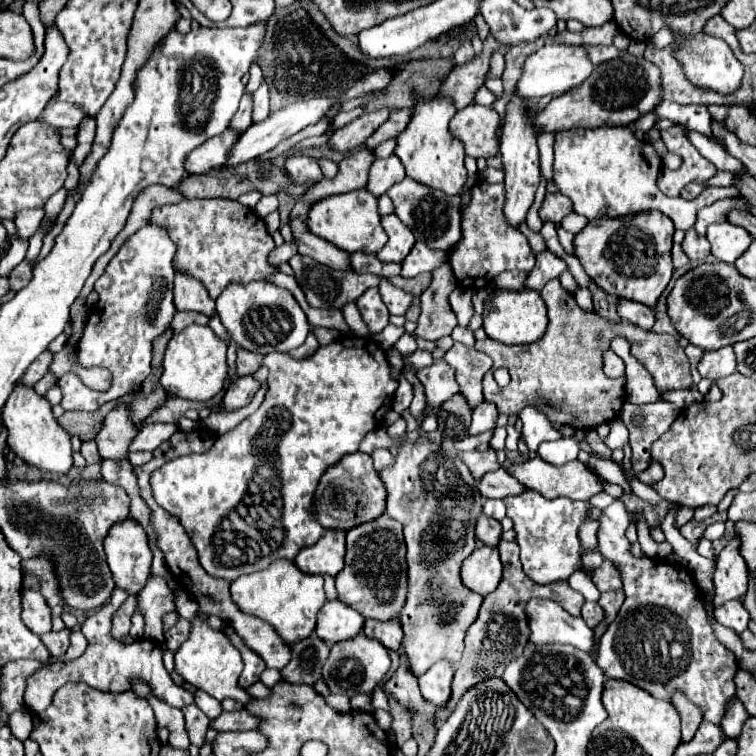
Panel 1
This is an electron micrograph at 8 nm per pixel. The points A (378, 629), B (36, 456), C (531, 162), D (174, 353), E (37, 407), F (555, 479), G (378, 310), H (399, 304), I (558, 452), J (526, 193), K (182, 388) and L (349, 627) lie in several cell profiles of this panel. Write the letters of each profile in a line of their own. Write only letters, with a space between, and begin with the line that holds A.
A
B E
C J
D K
F
G
H
I
L

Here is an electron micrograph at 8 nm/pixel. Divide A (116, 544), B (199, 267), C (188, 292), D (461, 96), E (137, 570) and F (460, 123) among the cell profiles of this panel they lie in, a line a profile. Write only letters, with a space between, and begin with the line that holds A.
A E
B
C
D
F

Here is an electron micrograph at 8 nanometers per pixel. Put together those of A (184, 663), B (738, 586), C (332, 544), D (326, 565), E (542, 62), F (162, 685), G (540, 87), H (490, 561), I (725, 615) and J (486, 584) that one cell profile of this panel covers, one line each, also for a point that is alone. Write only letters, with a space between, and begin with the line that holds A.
A
B
C D
E G
F
H J
I

